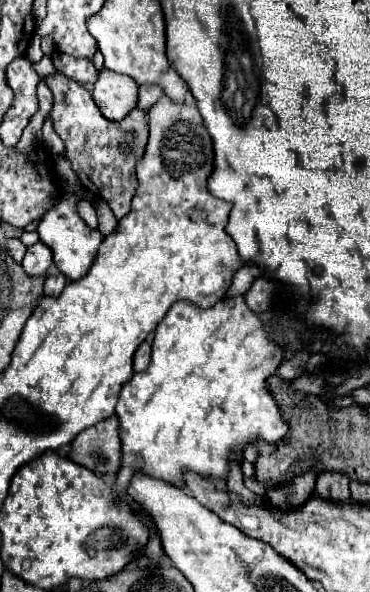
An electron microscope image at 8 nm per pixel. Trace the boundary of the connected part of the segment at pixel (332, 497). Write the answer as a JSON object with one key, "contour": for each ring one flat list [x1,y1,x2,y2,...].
{"contour":[[325,472,317,478,315,494,323,500,329,500,335,504,345,504,349,500,349,478,339,472,337,474]]}

